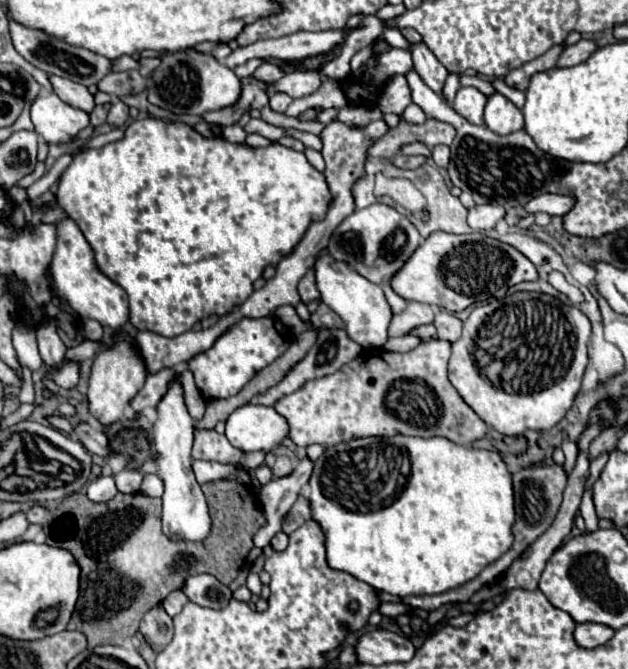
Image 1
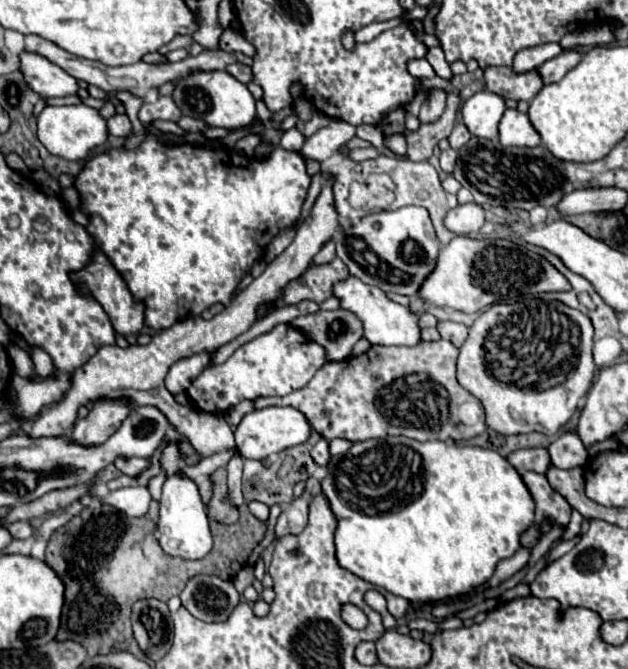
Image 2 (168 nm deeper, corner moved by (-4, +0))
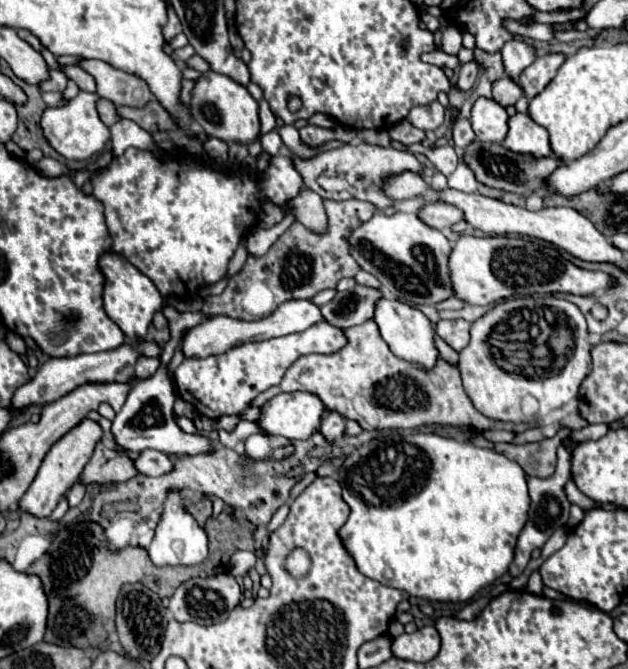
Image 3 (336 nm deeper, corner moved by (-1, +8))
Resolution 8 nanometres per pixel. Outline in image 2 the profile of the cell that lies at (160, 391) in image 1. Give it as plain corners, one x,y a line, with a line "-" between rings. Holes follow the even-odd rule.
201,352
199,356
191,356
175,362
165,376
165,388
171,394
185,392
191,386
191,382
199,376
199,372
203,372
209,366
209,358
211,358
209,352

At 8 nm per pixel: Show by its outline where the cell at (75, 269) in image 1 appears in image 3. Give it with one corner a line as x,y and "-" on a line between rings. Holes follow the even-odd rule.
106,252
100,258
100,270
106,276
106,288
104,288
104,310
110,316
112,322
120,326
120,330
132,340
142,338
148,332
148,326
152,324
152,318
156,312
162,312
164,298
154,286
154,282
144,276
138,268
134,268
124,256
116,252

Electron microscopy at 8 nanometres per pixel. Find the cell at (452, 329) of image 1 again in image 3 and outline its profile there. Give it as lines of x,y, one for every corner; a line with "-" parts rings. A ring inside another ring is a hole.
440,320
436,324
436,334
456,352
460,352
462,348
468,346
468,342
470,342
468,330
470,330
470,324
466,320

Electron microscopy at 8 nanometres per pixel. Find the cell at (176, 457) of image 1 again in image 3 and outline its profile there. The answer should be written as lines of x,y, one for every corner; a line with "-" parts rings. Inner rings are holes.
170,492
164,504
164,512
160,524
156,528
154,540
148,548
148,556
154,566
194,566
200,564
208,556
208,538
206,532
198,526
198,522
184,510
182,498
178,492

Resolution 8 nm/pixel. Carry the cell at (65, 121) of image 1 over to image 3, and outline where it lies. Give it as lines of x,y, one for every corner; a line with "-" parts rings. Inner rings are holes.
80,92
74,100
70,100
66,106
62,108
46,108
44,116
42,116
42,130
44,136
48,138
50,146
62,154
68,160
88,160
96,154
100,154
108,140
110,140
110,130
104,128
102,120
98,118
96,112
96,102
98,102
98,94
90,94
90,92

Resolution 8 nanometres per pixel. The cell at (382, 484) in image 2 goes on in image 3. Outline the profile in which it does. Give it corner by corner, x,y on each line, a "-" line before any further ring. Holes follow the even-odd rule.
400,432
384,438
376,438
368,444
362,444
360,454
350,454
346,456
342,468
340,468
340,486
342,486
342,496
346,504
350,506
350,518
348,522
340,528
340,538
344,540
348,552
352,554
358,570
384,584
390,588
398,588
408,592
410,596
416,598
426,598
434,602
468,602
474,598
482,588
490,586
494,580
498,580
510,566
514,558
514,548
518,542
518,534
522,532
526,518
528,518
528,508
530,508
530,496
528,496
528,486
526,486
526,472
516,464
514,460
508,460
504,454
498,454
490,448
476,448
468,442
456,442
452,438
442,438
436,434
420,434
420,432

